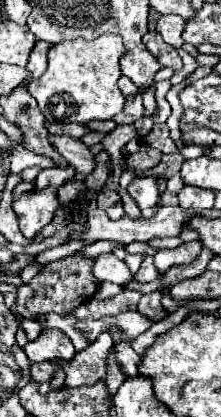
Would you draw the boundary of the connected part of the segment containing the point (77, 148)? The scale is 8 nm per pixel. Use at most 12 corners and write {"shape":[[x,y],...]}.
{"shape":[[48,135],[66,163],[84,179],[94,169],[94,155],[82,141]]}

